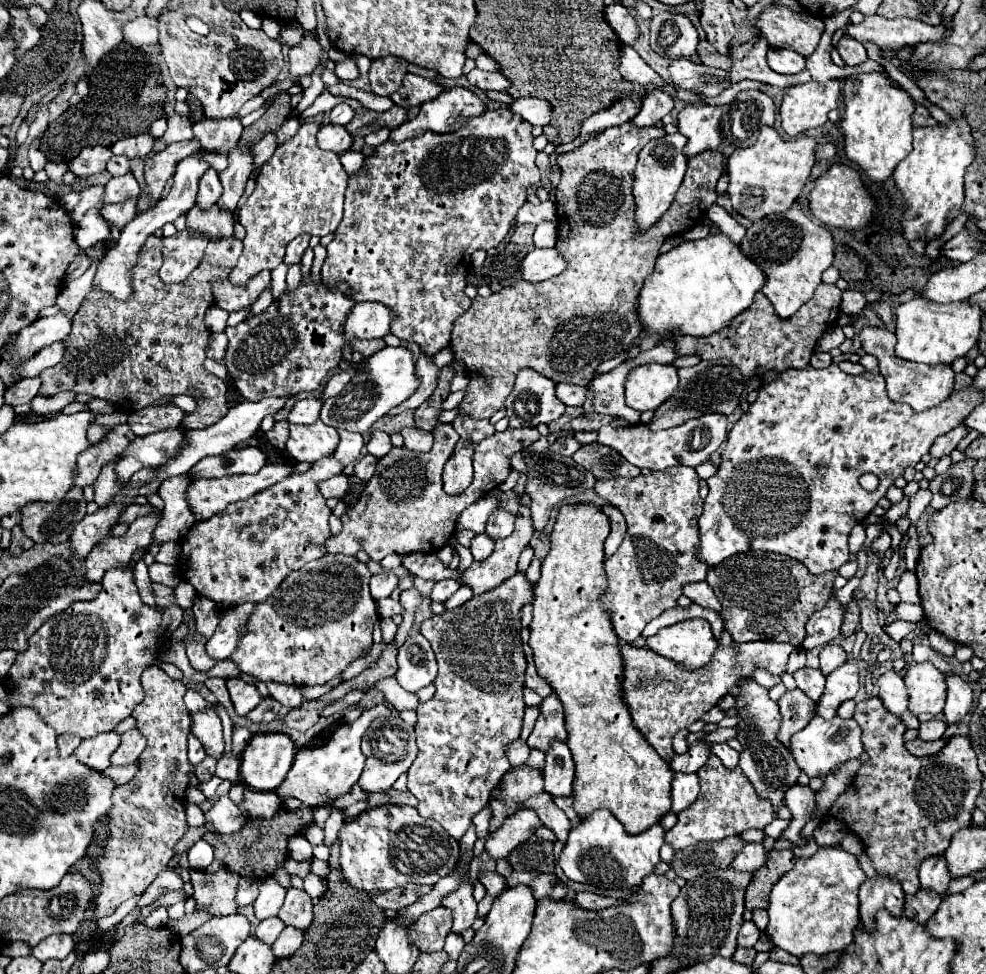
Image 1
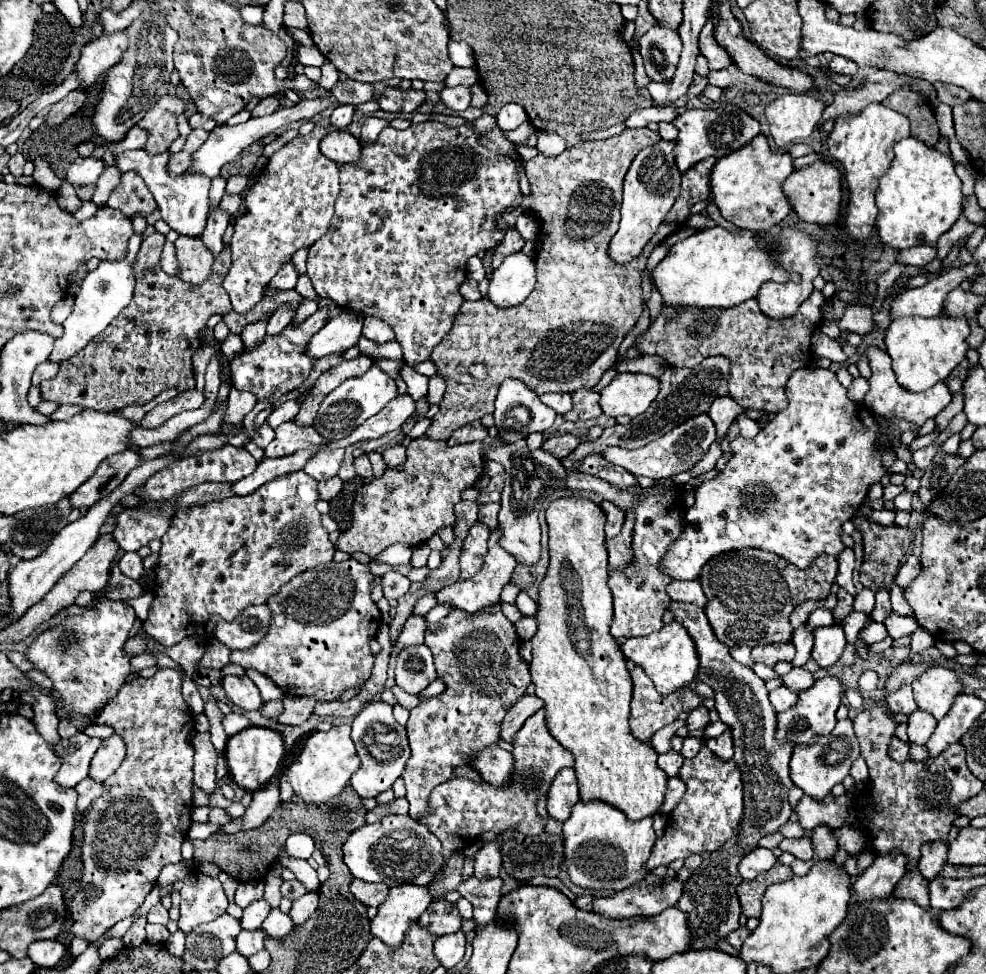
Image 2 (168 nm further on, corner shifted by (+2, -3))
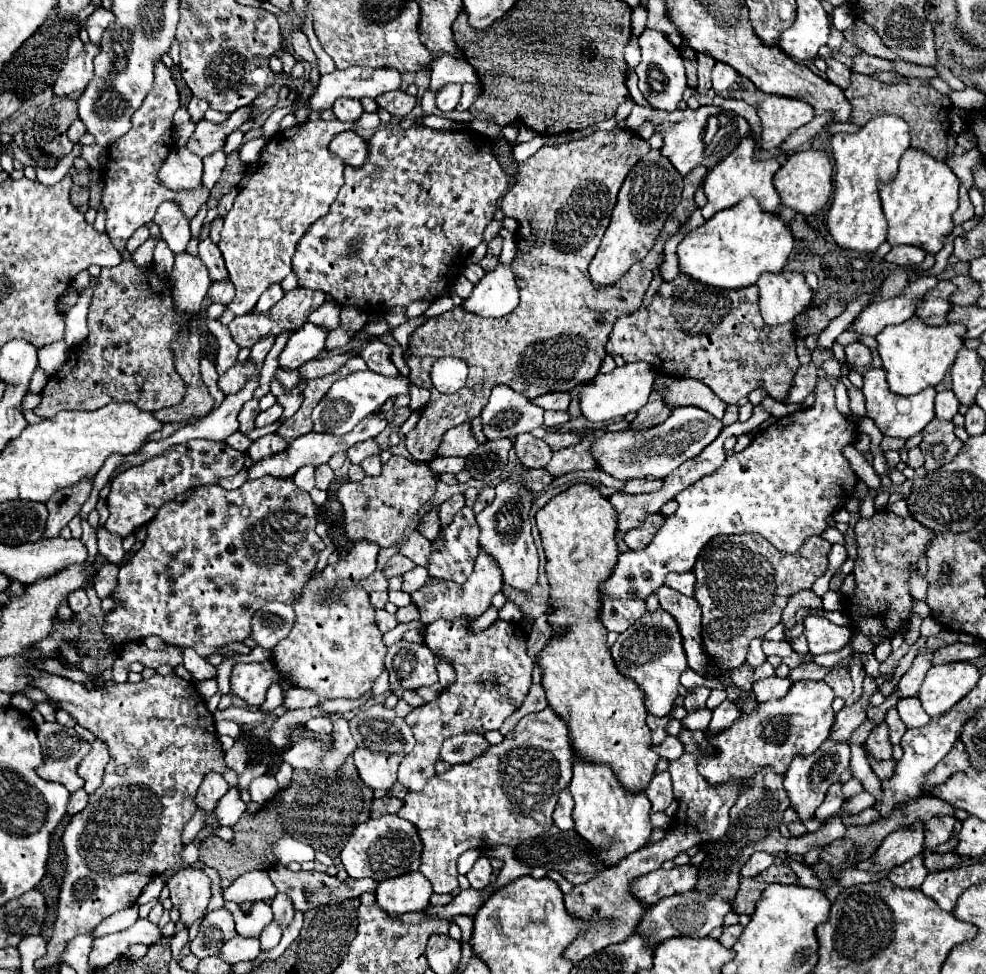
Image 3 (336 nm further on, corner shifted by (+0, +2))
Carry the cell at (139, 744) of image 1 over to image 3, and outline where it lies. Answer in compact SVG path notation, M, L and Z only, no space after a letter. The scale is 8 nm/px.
M95 739L91 743L91 751L89 755L85 755L85 759L81 759L79 767L77 767L77 775L81 775L81 779L85 779L85 791L87 795L91 795L99 785L101 785L101 779L103 779L103 769L109 761L109 751L107 751L107 745L99 739Z

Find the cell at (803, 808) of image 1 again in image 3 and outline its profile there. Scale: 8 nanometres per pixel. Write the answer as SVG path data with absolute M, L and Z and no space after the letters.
M833 783L833 787L829 787L829 791L827 791L823 805L815 811L815 819L827 821L843 805L843 801L845 801L845 797L841 793L841 783Z

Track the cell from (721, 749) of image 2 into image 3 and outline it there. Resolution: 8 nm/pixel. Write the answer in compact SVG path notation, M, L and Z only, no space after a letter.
M725 699L719 707L713 709L713 717L711 717L711 723L709 723L709 731L711 733L717 733L717 731L723 731L723 729L731 727L735 723L737 715L741 715L739 707L733 701Z

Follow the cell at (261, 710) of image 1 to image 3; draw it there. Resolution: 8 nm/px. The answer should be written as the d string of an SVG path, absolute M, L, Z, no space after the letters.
M291 687L291 689L285 693L285 699L283 699L283 709L317 707L317 705L321 705L321 703L325 703L325 701L327 701L325 697L319 697L319 695L315 695L313 691L309 691L309 689Z

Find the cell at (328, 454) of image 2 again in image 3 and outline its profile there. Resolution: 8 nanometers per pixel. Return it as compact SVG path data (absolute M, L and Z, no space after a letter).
M307 465L301 467L295 475L293 475L293 483L297 485L297 489L301 491L311 491L315 487L315 467Z

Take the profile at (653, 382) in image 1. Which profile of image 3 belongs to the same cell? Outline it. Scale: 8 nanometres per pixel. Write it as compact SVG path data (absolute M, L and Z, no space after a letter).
M625 363L623 367L615 367L611 373L607 375L597 375L593 381L583 383L581 393L579 393L579 407L581 407L581 415L587 421L593 423L601 423L601 421L609 421L609 419L617 419L617 417L625 417L631 411L639 411L647 399L649 393L653 389L653 371L649 363Z

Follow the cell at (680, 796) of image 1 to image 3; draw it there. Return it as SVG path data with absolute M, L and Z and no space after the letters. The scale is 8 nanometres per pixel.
M663 771L663 773L657 773L647 789L645 789L649 801L651 801L651 811L657 813L657 811L665 811L671 801L673 801L673 785L671 785L671 775L669 771Z

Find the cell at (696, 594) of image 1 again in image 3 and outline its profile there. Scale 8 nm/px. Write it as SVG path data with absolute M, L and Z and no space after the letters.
M669 573L665 577L665 585L683 593L683 595L693 595L693 585L695 585L695 575L693 573Z

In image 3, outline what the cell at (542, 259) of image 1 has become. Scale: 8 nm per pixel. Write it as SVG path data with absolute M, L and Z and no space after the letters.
M497 265L497 269L487 273L463 301L465 311L487 319L509 315L517 305L519 291L511 273L511 265Z

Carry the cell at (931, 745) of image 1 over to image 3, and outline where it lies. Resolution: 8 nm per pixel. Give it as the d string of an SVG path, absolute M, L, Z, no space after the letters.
M885 723L877 725L877 727L871 731L871 735L867 737L863 749L865 749L865 755L871 755L873 759L879 759L879 761L881 761L881 759L891 759L893 745L891 745L891 741L889 741L889 729L887 729Z

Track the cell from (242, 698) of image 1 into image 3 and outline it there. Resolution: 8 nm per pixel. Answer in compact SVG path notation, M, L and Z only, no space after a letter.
M271 661L265 663L235 663L231 675L231 693L241 697L251 707L265 703L267 689L281 679Z

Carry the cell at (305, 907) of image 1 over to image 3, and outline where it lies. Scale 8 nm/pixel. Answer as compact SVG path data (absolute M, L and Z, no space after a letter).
M277 923L267 925L265 931L263 931L261 937L259 937L261 951L269 951L269 949L273 949L279 941L281 941L281 929L279 929L279 925L277 925Z

